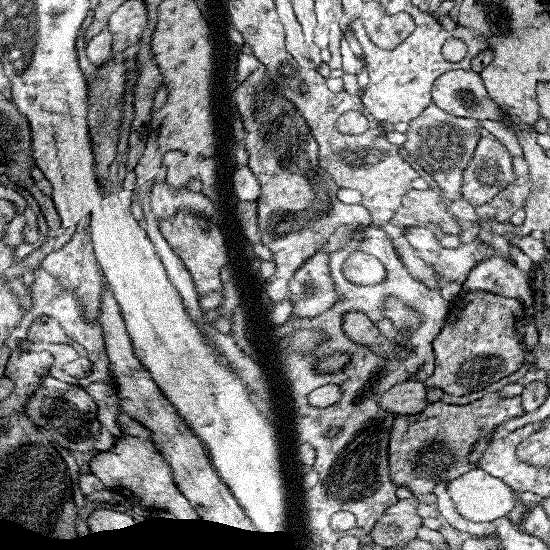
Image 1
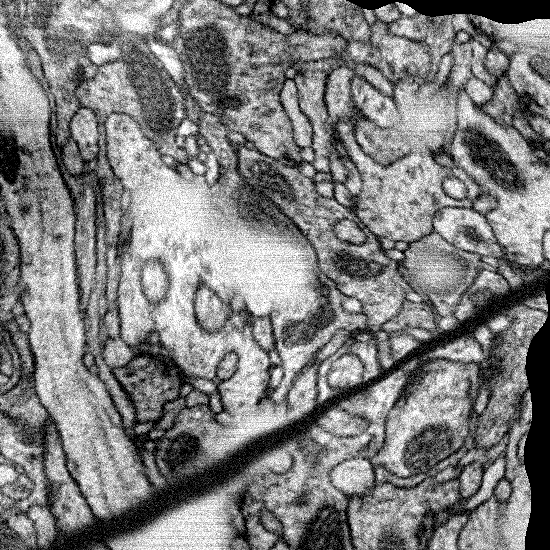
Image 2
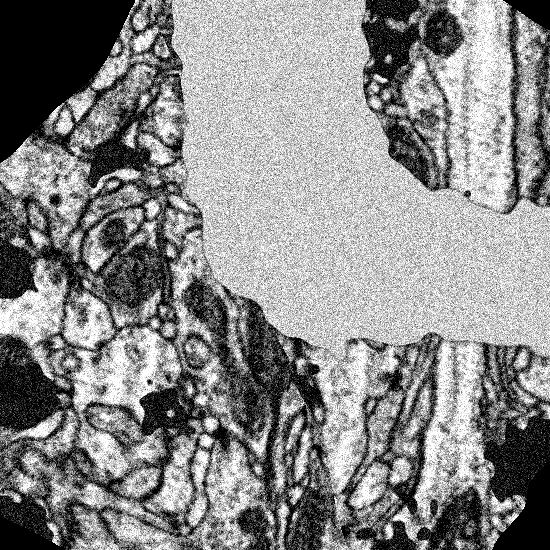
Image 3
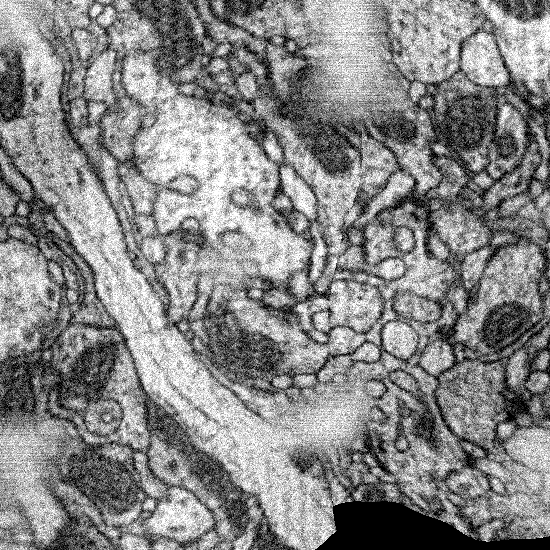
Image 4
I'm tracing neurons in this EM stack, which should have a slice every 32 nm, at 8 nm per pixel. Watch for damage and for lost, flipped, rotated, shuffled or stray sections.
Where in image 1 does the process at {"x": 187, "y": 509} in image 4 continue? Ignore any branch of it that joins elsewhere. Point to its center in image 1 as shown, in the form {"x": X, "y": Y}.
{"x": 136, "y": 474}

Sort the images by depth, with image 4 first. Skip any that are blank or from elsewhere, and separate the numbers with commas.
4, 3, 2, 1

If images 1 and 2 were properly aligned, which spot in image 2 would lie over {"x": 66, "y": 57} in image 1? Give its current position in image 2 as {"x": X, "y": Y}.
{"x": 46, "y": 159}

